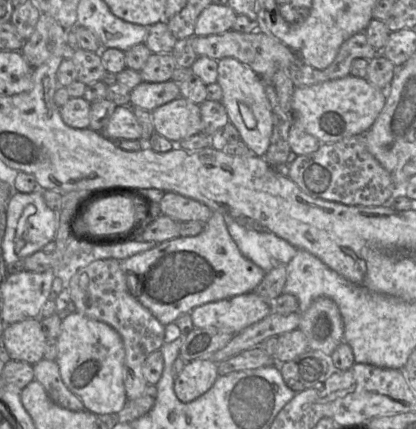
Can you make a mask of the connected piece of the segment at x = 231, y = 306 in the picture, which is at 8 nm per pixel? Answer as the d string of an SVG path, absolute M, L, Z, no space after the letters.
M252 291L203 304L190 314L195 328L215 327L237 334L271 312L272 301L266 301Z

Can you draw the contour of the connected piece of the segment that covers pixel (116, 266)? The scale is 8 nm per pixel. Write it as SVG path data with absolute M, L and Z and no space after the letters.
M102 259L91 262L69 277L68 286L76 312L108 324L121 336L125 349L126 395L128 400L140 397L148 385L142 372L144 361L164 344L165 326L130 294L119 260Z

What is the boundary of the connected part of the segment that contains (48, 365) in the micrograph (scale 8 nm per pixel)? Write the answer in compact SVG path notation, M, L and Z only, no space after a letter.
M42 359L33 365L34 380L45 389L49 398L58 406L71 410L86 410L83 402L63 383L56 361Z

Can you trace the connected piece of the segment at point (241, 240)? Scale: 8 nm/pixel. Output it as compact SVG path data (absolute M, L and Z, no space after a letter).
M226 217L226 226L243 256L265 272L281 264L288 264L297 253L293 245L270 231L247 229L231 217Z

